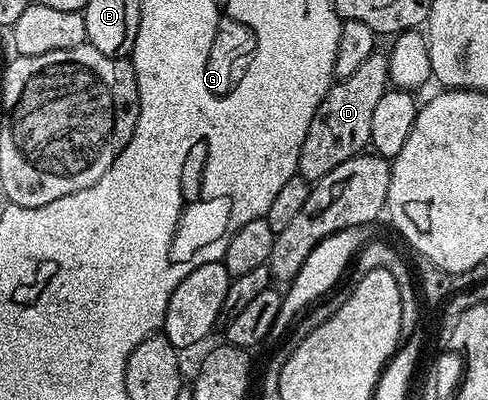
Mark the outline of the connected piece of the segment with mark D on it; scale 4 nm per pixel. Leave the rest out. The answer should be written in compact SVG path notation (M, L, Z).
M381 52L367 56L363 65L356 72L351 72L351 76L334 81L311 120L311 128L307 128L307 140L303 140L297 165L300 177L310 184L317 182L327 176L331 168L339 168L339 164L351 160L369 146L371 112L375 112L379 96L385 94L389 85L389 60Z

